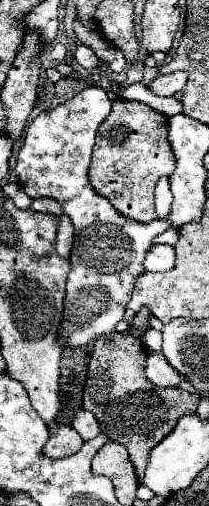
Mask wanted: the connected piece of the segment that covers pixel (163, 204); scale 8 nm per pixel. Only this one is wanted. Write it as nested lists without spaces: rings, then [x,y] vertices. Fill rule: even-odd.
[[[161,177],[155,185],[155,205],[157,205],[157,219],[169,221],[171,215],[171,189],[169,189],[169,177]]]

